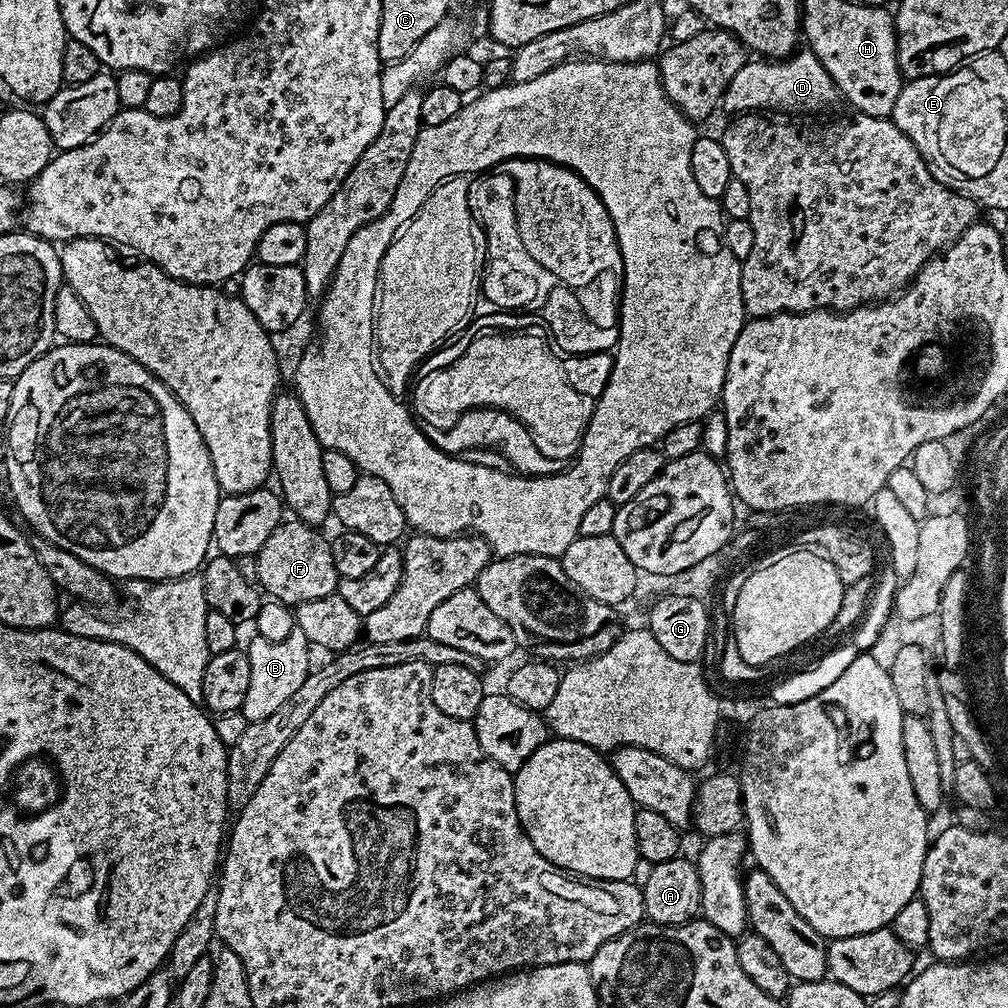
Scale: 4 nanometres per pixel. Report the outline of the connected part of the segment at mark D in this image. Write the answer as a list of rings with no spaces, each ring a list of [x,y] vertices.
[[[797,50],[783,59],[749,59],[742,70],[734,74],[734,78],[730,78],[730,86],[724,91],[723,111],[728,111],[728,114],[743,114],[781,108],[784,111],[781,113],[784,114],[812,114],[808,112],[830,107],[838,100],[836,83],[829,80],[826,66],[822,66],[816,56],[801,54]]]

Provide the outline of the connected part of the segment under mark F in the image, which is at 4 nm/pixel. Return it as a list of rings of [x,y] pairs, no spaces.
[[[288,518],[276,527],[266,542],[262,542],[262,550],[255,554],[257,581],[271,599],[295,606],[302,602],[314,602],[314,598],[326,598],[337,591],[340,575],[338,570],[334,570],[332,546],[329,537],[324,537],[320,531],[319,527]]]

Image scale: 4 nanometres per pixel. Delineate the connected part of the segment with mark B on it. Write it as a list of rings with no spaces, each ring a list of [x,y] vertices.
[[[296,627],[292,630],[282,643],[266,642],[257,635],[251,639],[249,646],[246,646],[250,658],[250,685],[240,711],[249,723],[261,721],[267,715],[274,714],[279,706],[282,706],[282,703],[286,702],[299,686],[302,686],[302,682],[308,677],[312,668],[310,665],[312,645],[301,628]]]

